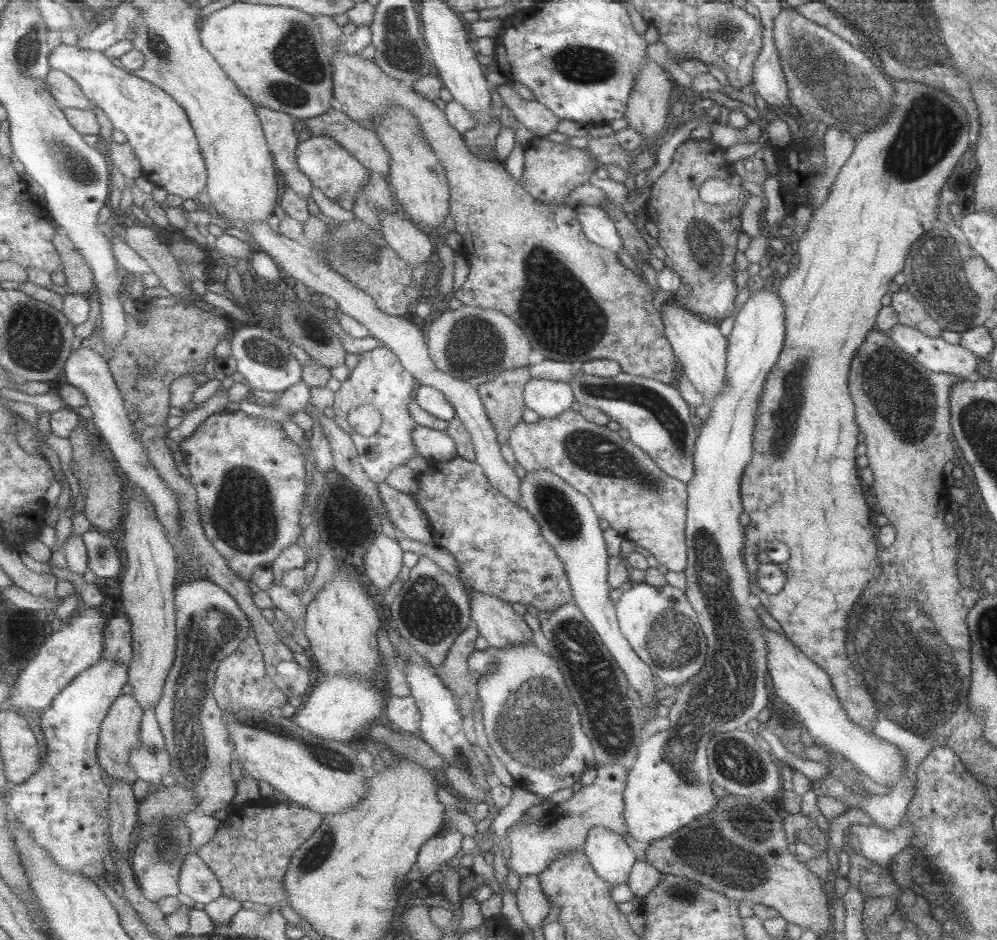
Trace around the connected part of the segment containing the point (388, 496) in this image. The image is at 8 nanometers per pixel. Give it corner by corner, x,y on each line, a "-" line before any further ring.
387,481
379,484
380,495
388,510
388,520
402,530
407,538
423,544
434,542
434,530
428,514
419,508
412,495
392,487

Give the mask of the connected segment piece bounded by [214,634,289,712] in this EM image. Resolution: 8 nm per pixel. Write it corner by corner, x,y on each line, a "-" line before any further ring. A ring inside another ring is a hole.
254,635
248,636
240,648
220,664
217,672
215,697
222,709
230,708
237,712
240,708
255,712
269,712
271,708
283,708
289,704
289,697
277,688
269,676
264,650

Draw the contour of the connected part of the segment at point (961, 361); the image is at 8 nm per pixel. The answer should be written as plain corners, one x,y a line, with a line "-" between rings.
898,322
890,326
887,335
902,352
910,354
921,366
936,373
943,372
945,374
952,374
953,376
959,376
963,379
974,377
977,363
981,360
980,357
975,356
972,352
969,352
969,350
959,344
945,342
940,336
935,338
925,336
916,328
908,327

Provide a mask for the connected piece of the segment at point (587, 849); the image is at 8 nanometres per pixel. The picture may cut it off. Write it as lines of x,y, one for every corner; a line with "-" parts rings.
596,826
589,830
582,851
592,868
613,886
627,884
636,857
622,837
612,830

